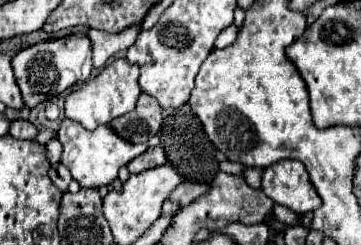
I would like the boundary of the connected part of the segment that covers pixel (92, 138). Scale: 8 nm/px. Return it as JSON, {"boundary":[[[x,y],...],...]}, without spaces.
{"boundary":[[[70,118],[62,120],[60,130],[58,130],[58,140],[64,146],[62,164],[70,170],[72,178],[78,180],[80,186],[84,186],[84,188],[108,186],[110,182],[114,182],[114,178],[118,176],[118,170],[122,166],[126,166],[132,158],[142,154],[146,148],[160,144],[160,136],[155,135],[148,142],[134,146],[134,144],[118,138],[118,134],[114,134],[114,130],[110,130],[110,124],[98,126],[98,130],[82,130],[82,126],[78,126],[78,122],[74,122]]]}

